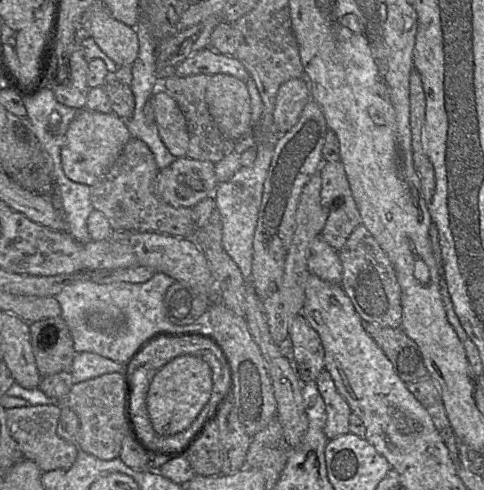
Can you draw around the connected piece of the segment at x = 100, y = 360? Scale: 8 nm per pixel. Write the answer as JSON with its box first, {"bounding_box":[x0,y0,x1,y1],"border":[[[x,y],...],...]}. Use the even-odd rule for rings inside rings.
{"bounding_box":[70,352,125,384],"border":[[[77,352],[70,373],[76,384],[108,373],[124,374],[125,366],[92,352]]]}

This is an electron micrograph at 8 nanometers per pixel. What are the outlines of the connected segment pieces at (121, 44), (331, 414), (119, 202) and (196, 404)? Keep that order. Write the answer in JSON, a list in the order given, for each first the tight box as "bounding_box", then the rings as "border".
[{"bounding_box":[76,13,139,67],"border":[[[110,13],[94,14],[76,30],[76,40],[91,37],[100,49],[119,67],[132,66],[139,51],[135,28],[116,19]]]},{"bounding_box":[315,369,352,440],"border":[[[327,369],[322,370],[315,382],[326,407],[325,435],[330,440],[349,433],[349,419],[352,410],[344,397],[337,391],[331,374]]]},{"bounding_box":[90,137,195,238],"border":[[[131,137],[107,175],[96,185],[90,186],[90,200],[94,209],[105,215],[113,231],[157,232],[192,238],[195,234],[192,208],[172,206],[154,193],[159,170],[146,143]]]},{"bounding_box":[146,352,213,436],"border":[[[197,352],[178,356],[158,371],[150,384],[146,404],[153,428],[159,435],[172,436],[192,424],[211,397],[213,372],[210,359]]]}]

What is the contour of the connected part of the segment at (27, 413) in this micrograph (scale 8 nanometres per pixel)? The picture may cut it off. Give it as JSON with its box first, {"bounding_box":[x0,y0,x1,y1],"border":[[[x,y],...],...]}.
{"bounding_box":[6,404,78,473],"border":[[[57,404],[6,409],[7,426],[12,438],[19,445],[24,457],[33,461],[43,473],[69,469],[77,458],[78,446],[62,439],[57,434],[60,412],[61,408]]]}

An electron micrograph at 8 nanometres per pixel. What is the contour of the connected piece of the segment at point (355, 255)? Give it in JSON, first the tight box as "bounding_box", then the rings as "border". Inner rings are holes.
{"bounding_box":[339,224,401,328],"border":[[[364,224],[358,225],[339,251],[342,264],[341,286],[363,323],[401,328],[401,289],[395,270],[385,252]]]}

